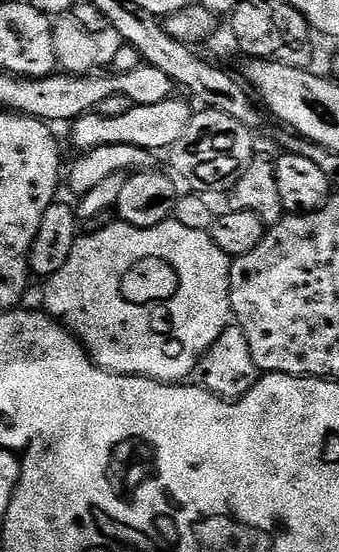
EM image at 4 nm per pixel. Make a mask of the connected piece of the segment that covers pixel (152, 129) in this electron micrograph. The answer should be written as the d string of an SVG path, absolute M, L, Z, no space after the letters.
M174 97L167 101L159 101L159 105L143 105L127 109L127 113L120 117L103 117L96 113L81 116L72 124L73 143L78 152L90 151L103 145L135 145L144 151L156 153L164 152L173 147L179 137L183 137L183 129L187 129L190 117L195 113L184 103L186 100Z

